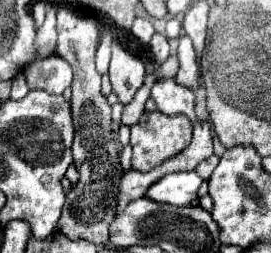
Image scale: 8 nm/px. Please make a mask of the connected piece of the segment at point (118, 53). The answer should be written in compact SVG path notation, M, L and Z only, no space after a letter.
M118 42L112 44L112 62L110 62L110 82L112 90L122 104L130 104L138 88L144 84L146 68L140 58L126 52Z

